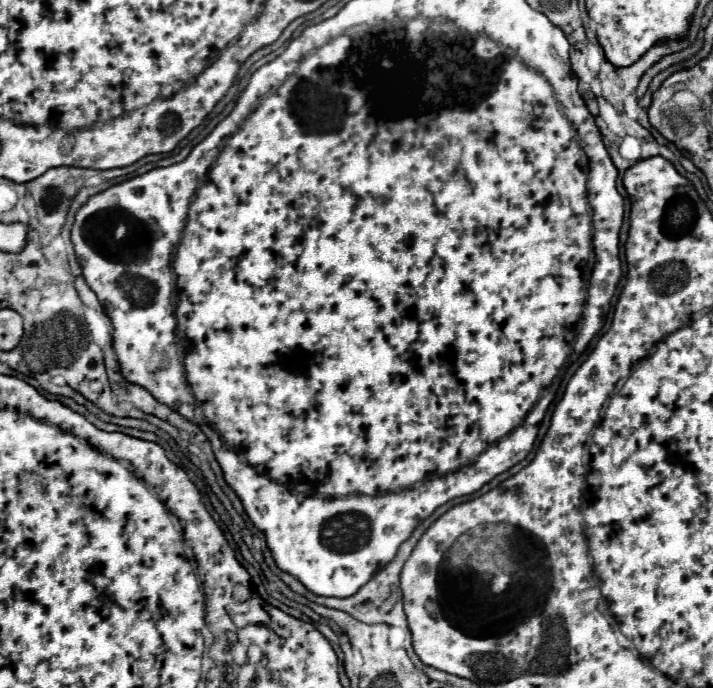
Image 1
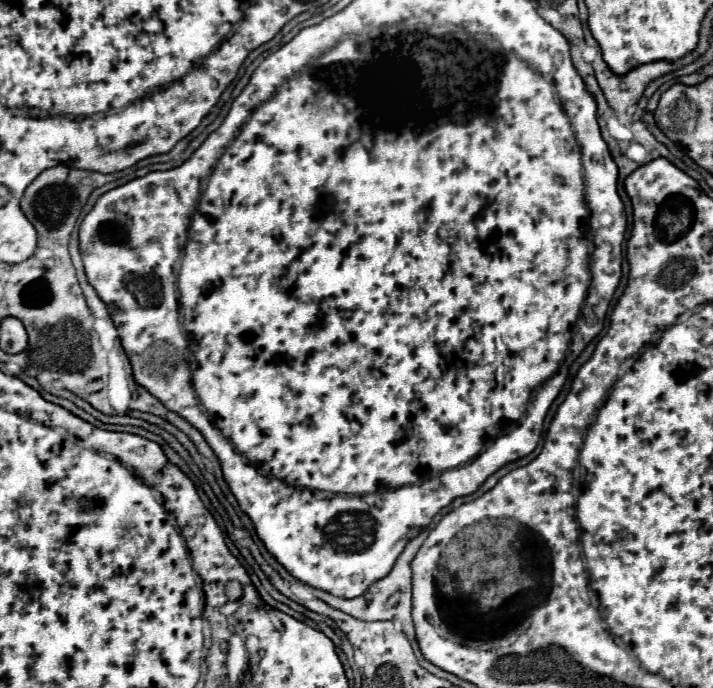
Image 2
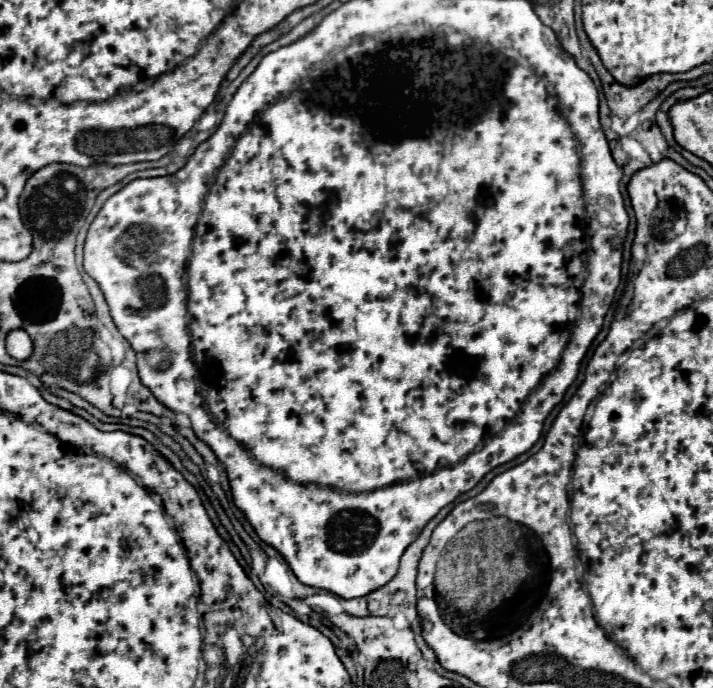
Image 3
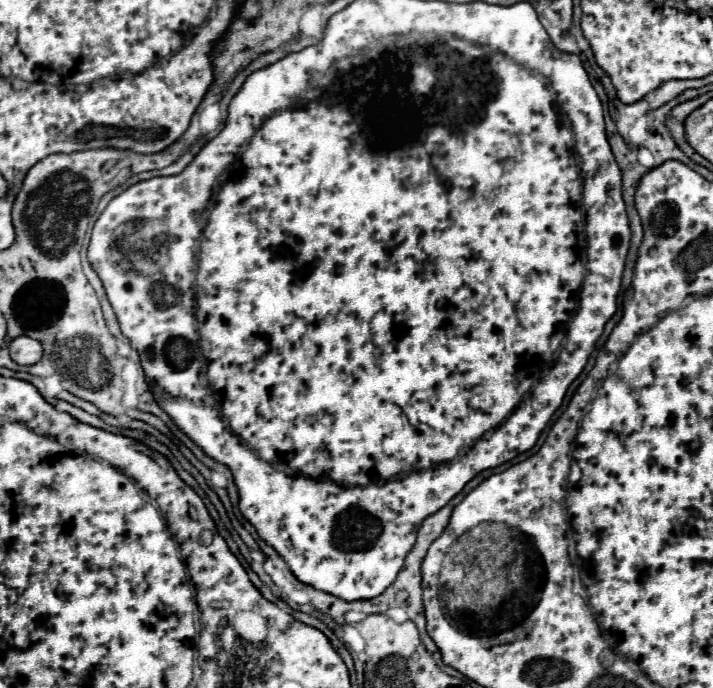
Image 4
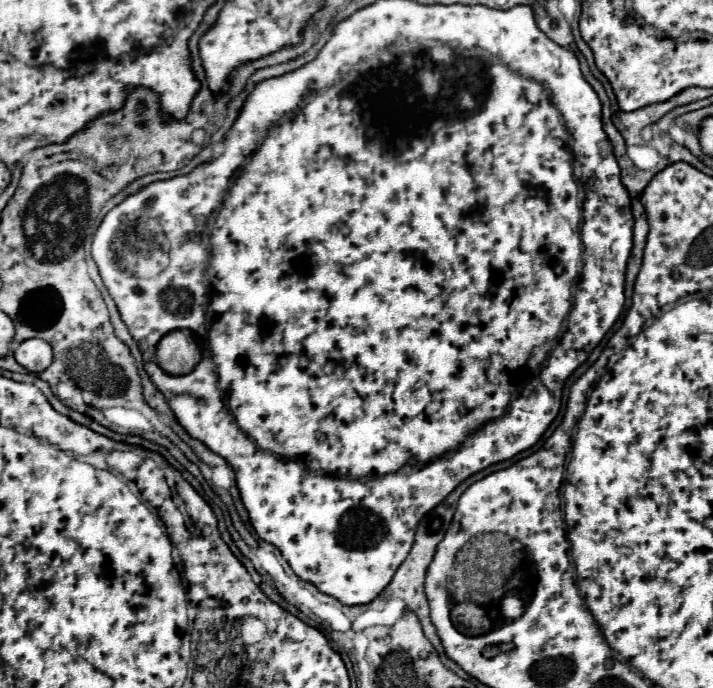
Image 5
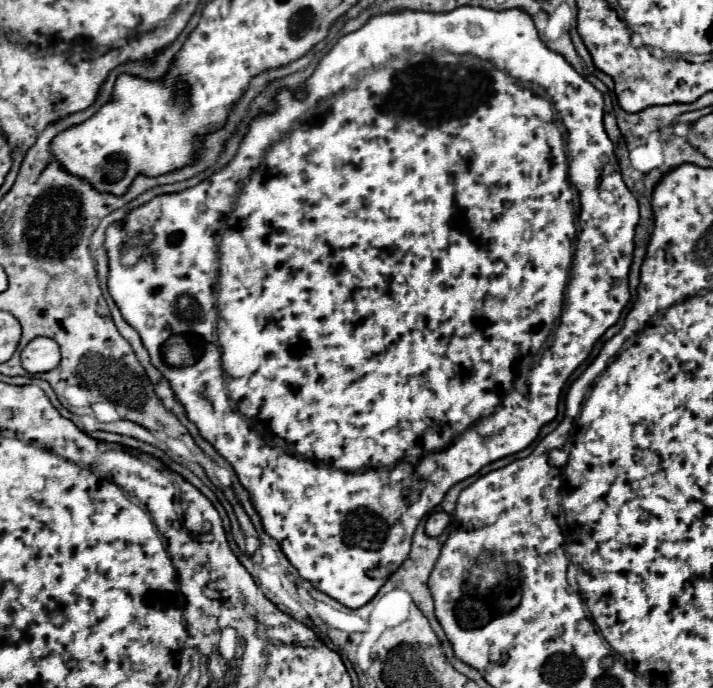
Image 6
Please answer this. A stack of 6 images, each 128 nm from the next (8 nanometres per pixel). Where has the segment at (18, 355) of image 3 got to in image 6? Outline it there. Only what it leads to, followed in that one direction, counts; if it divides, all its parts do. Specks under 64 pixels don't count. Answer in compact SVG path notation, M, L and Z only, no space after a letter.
M40 336L34 338L24 350L22 350L22 366L24 370L32 374L50 372L60 364L60 346L56 340Z

